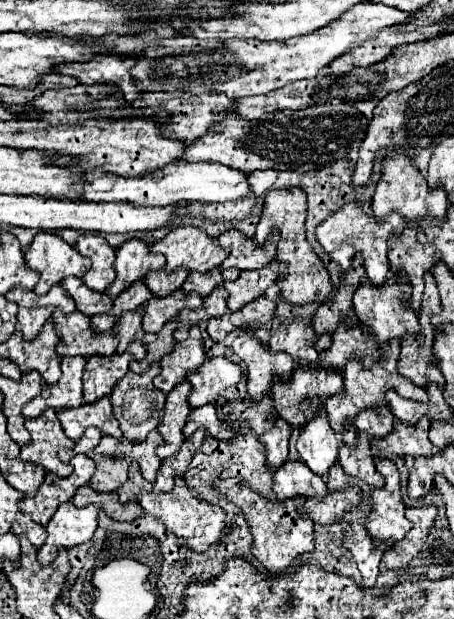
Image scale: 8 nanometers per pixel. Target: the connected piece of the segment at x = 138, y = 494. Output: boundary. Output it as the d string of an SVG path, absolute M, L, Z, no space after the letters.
M131 462L129 482L125 482L123 488L117 490L117 494L119 494L121 502L129 502L129 500L139 502L145 512L159 518L167 526L167 530L171 530L173 534L183 538L187 542L187 546L195 552L205 552L211 544L215 544L221 538L221 532L223 532L223 526L225 526L225 512L219 506L211 506L207 502L201 502L201 500L193 498L183 478L175 478L175 486L173 486L171 492L155 494L151 484L141 476L139 464Z

